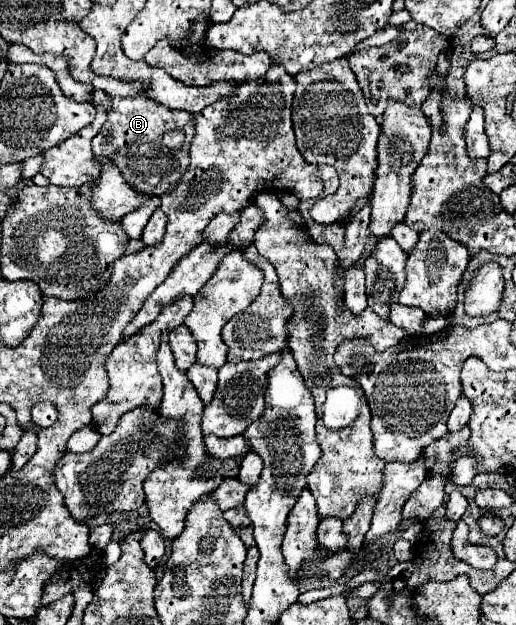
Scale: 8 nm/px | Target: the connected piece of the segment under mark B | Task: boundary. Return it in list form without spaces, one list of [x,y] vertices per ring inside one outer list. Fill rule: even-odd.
[[[102,91],[92,93],[94,105],[104,105],[108,109],[108,119],[100,133],[92,139],[92,151],[96,157],[110,159],[128,185],[144,183],[144,189],[138,189],[148,195],[170,193],[190,165],[190,143],[194,137],[196,117],[186,111],[176,111],[166,105],[160,105],[148,97],[108,97]],[[184,131],[184,147],[180,151],[170,151],[160,143],[162,133]]]

